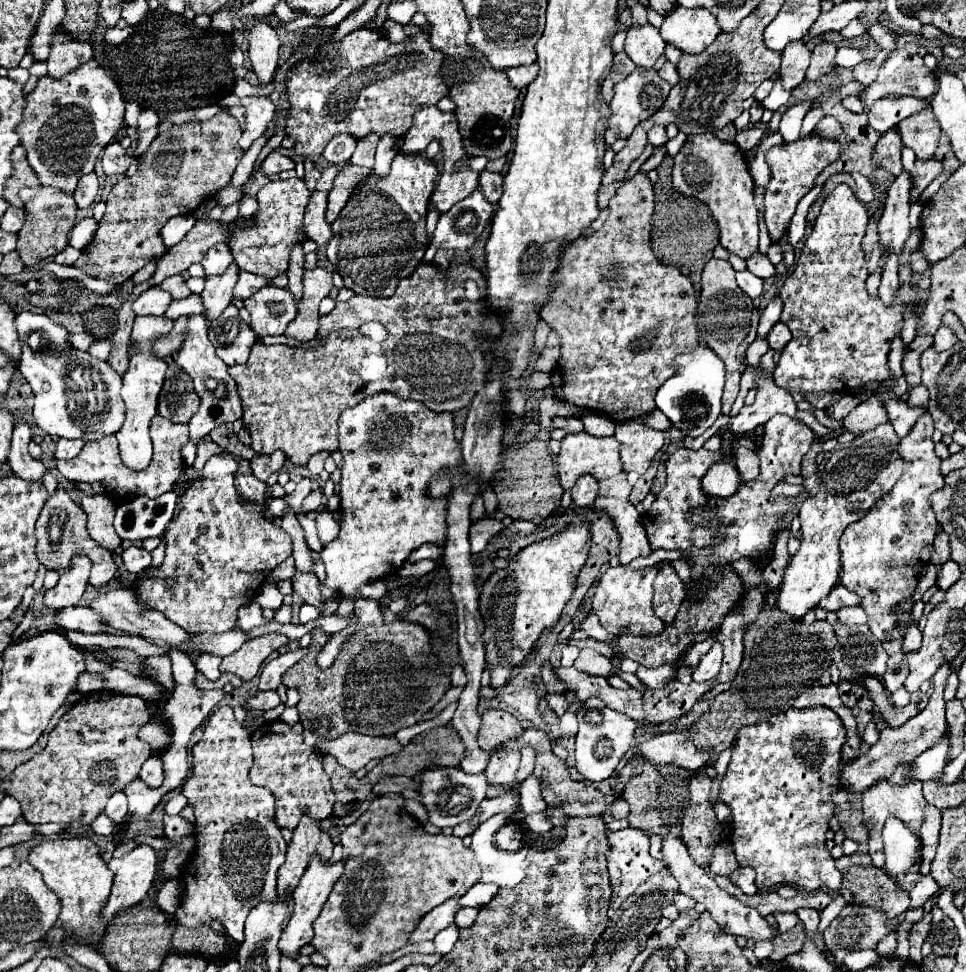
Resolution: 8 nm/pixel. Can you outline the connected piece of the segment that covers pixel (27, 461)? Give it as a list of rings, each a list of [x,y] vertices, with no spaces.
[[[17,421],[15,429],[13,429],[13,439],[11,439],[11,449],[7,455],[7,463],[11,465],[13,473],[25,481],[41,481],[45,475],[45,465],[41,461],[35,461],[29,451],[27,445],[31,441],[31,429],[27,423]]]

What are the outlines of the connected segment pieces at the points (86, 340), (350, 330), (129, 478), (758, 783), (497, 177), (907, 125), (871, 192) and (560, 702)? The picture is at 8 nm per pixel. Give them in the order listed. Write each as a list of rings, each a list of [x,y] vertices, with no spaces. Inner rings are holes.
[[[69,333],[67,335],[67,341],[73,349],[79,349],[79,351],[87,351],[91,343],[95,343],[95,339],[89,335],[89,333]]]
[[[421,263],[413,277],[401,281],[397,293],[389,299],[353,295],[345,303],[337,303],[335,309],[319,319],[319,339],[323,345],[315,349],[307,347],[287,347],[287,345],[265,345],[257,341],[251,349],[249,361],[245,365],[229,367],[229,375],[237,383],[237,393],[243,405],[243,427],[251,433],[251,449],[259,455],[271,455],[281,449],[291,463],[307,465],[309,457],[319,451],[337,451],[337,421],[339,415],[361,403],[365,397],[389,391],[397,397],[421,401],[435,413],[459,411],[471,405],[477,389],[487,377],[487,357],[477,341],[477,333],[495,339],[501,331],[497,317],[485,311],[483,299],[471,303],[465,297],[465,281],[473,279],[481,291],[485,291],[485,277],[471,265],[455,265],[439,269],[433,263]],[[399,305],[407,305],[407,313],[399,315]],[[373,323],[385,325],[389,337],[385,343],[375,341],[371,335]]]
[[[155,415],[150,424],[150,436],[153,443],[152,461],[151,465],[141,473],[133,473],[131,469],[127,469],[121,463],[115,437],[105,437],[105,441],[95,441],[93,445],[85,445],[75,459],[57,461],[57,469],[65,479],[75,481],[75,483],[95,483],[95,481],[103,483],[103,487],[109,493],[115,493],[115,497],[119,501],[133,499],[139,495],[159,497],[165,491],[173,489],[175,481],[179,479],[179,475],[183,471],[185,463],[181,459],[181,447],[189,441],[189,427],[187,425],[175,425],[169,419]]]
[[[809,707],[809,709],[787,709],[779,715],[773,715],[769,717],[767,721],[759,721],[759,723],[753,723],[753,725],[747,725],[747,727],[741,727],[735,735],[735,743],[733,743],[733,751],[731,751],[731,761],[727,765],[727,773],[721,781],[721,793],[719,793],[719,801],[725,803],[729,809],[731,809],[731,843],[733,843],[733,851],[735,851],[735,857],[737,857],[737,863],[741,867],[751,867],[755,869],[757,873],[757,879],[755,879],[755,885],[759,891],[769,891],[773,887],[779,887],[779,885],[795,885],[797,889],[805,891],[805,893],[815,893],[819,889],[825,889],[825,891],[837,891],[839,885],[841,885],[841,871],[835,867],[835,859],[831,857],[831,853],[827,851],[825,843],[827,843],[827,837],[825,833],[829,831],[829,819],[833,817],[833,809],[835,805],[831,803],[831,795],[835,791],[839,791],[837,787],[837,781],[839,781],[839,773],[841,773],[841,749],[845,745],[845,727],[841,723],[841,719],[827,707]]]
[[[483,171],[481,179],[479,179],[481,191],[483,195],[495,205],[501,195],[503,195],[503,175],[501,173],[491,173],[491,171]]]
[[[925,109],[925,111],[901,121],[901,125],[897,125],[897,127],[901,133],[903,145],[913,149],[917,159],[933,157],[941,129],[939,129],[939,123],[931,109]]]
[[[851,173],[851,177],[855,179],[856,197],[864,203],[871,203],[875,199],[875,189],[873,189],[871,181],[861,173]]]
[[[551,693],[551,695],[547,697],[547,701],[549,701],[549,707],[551,707],[555,713],[559,713],[559,717],[569,709],[567,693]]]

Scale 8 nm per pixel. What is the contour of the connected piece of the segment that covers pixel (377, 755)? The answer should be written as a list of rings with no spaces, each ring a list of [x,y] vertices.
[[[345,733],[333,741],[323,741],[313,747],[317,755],[331,755],[339,765],[359,771],[371,759],[383,759],[387,755],[395,755],[401,751],[401,743],[395,737],[367,737],[359,733]]]

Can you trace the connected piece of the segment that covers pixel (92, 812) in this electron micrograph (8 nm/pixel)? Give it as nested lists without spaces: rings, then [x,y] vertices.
[[[87,693],[73,709],[69,709],[57,727],[49,733],[47,747],[27,763],[19,765],[5,781],[3,793],[15,797],[23,807],[23,817],[29,823],[83,823],[91,825],[93,819],[105,809],[109,797],[121,791],[133,777],[139,775],[141,765],[151,757],[151,747],[143,743],[137,733],[149,721],[151,713],[141,697],[121,693]]]

